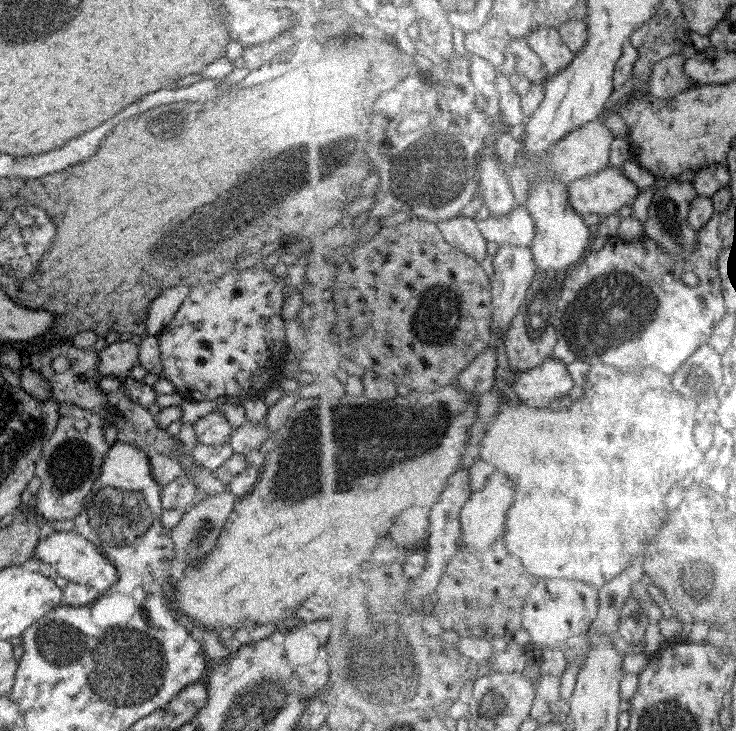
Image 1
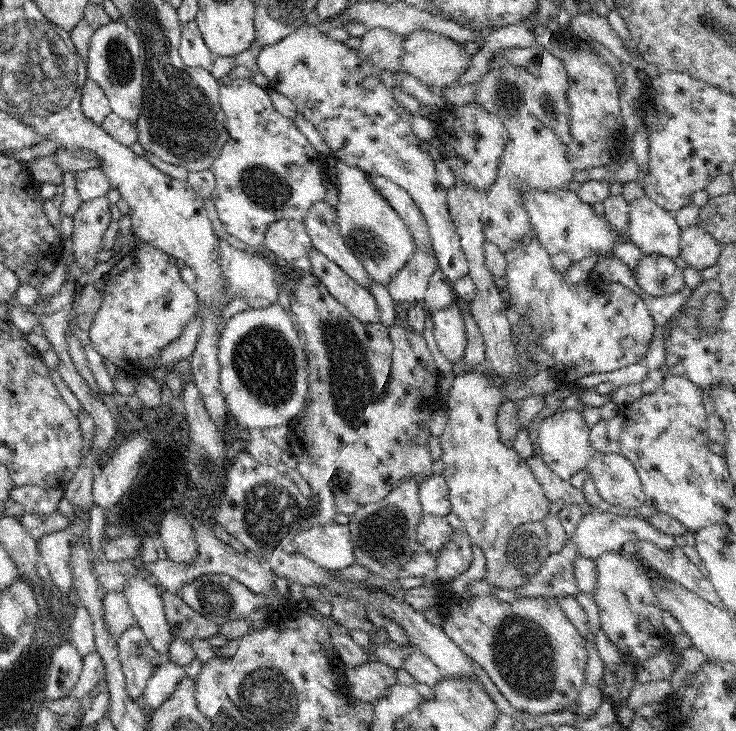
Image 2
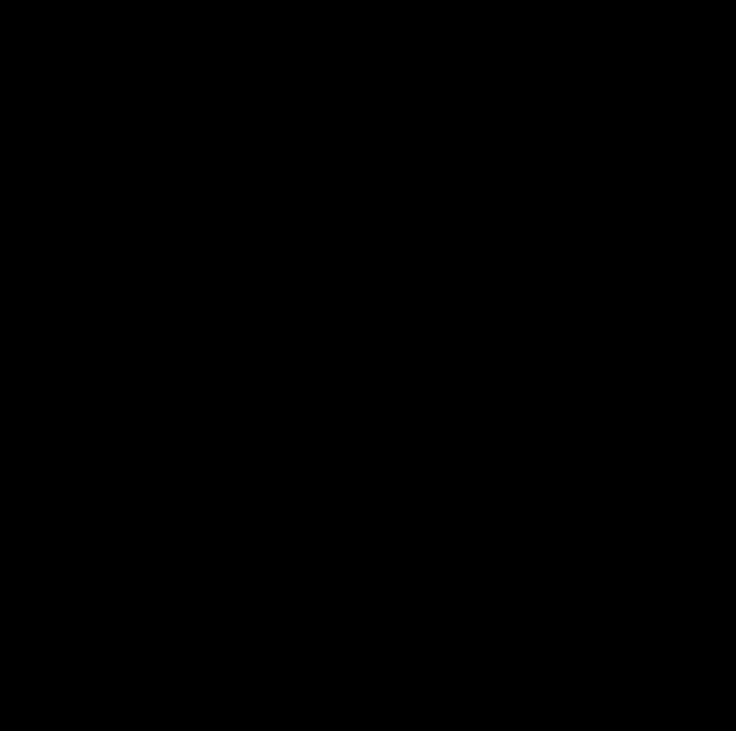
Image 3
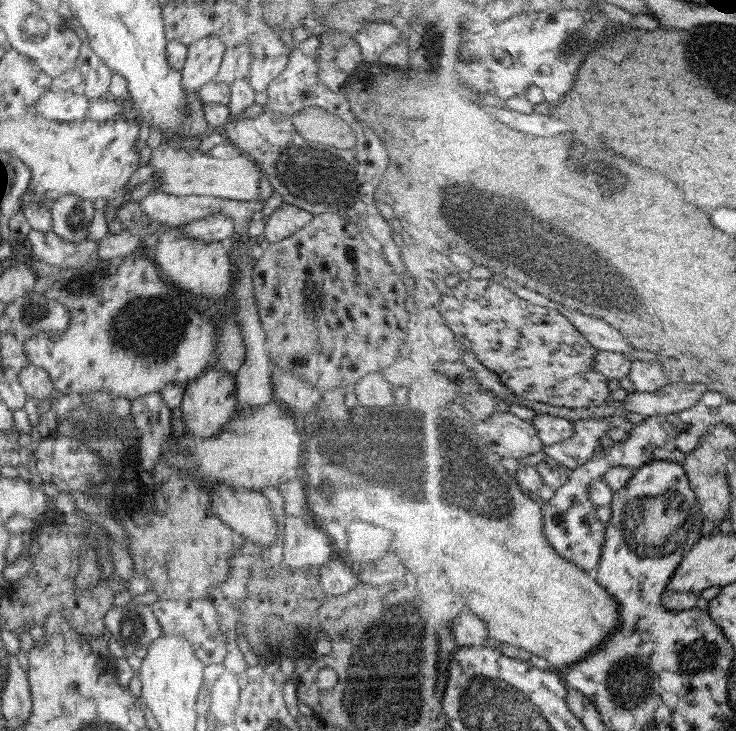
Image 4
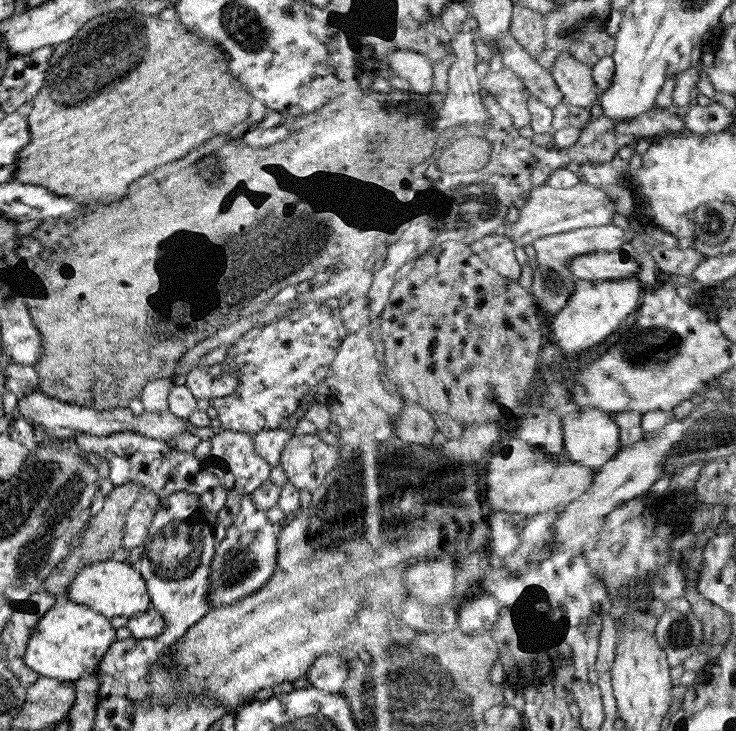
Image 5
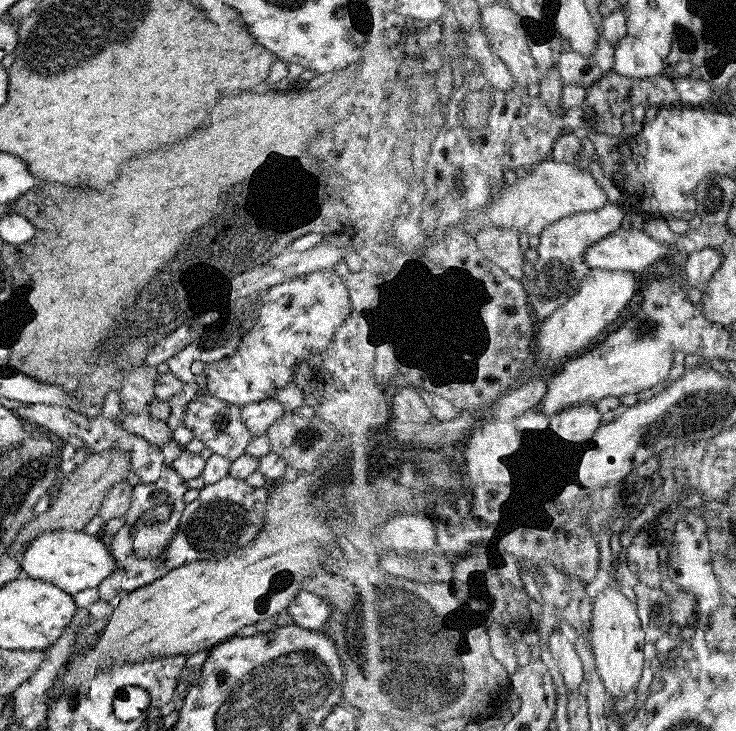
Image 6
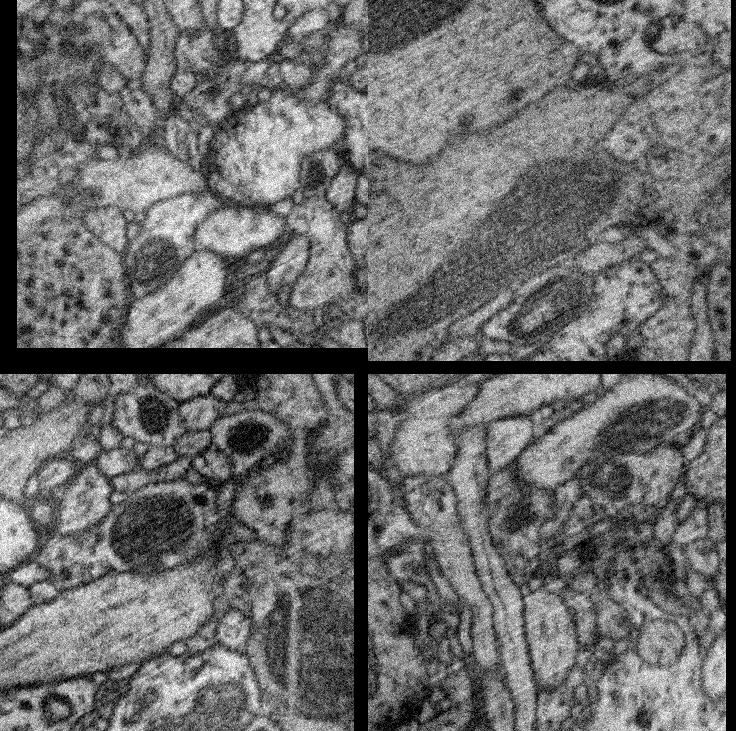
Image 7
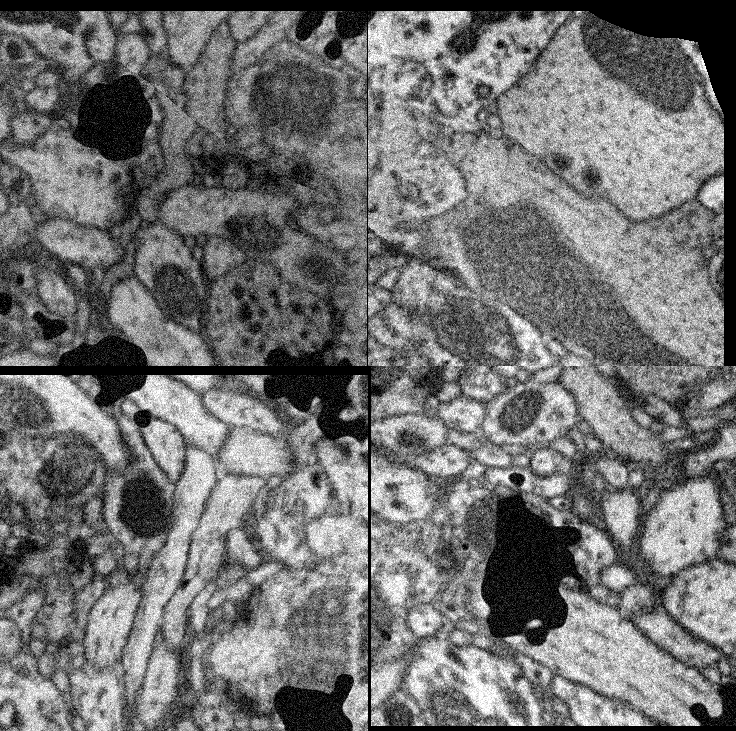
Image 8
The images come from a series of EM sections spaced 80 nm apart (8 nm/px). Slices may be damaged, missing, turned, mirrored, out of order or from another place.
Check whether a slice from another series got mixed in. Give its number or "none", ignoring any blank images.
2

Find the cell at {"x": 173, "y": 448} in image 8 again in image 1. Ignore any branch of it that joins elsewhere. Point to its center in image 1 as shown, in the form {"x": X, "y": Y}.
{"x": 540, "y": 387}

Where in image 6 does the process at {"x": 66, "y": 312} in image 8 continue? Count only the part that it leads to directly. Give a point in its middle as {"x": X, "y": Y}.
{"x": 701, "y": 266}

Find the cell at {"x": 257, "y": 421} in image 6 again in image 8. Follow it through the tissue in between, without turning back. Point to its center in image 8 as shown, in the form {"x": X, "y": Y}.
{"x": 462, "y": 414}

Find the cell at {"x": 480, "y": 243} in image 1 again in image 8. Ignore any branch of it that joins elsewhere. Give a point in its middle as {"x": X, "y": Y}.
{"x": 220, "y": 254}

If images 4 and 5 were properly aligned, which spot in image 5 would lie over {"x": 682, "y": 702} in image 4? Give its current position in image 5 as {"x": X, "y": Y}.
{"x": 133, "y": 726}

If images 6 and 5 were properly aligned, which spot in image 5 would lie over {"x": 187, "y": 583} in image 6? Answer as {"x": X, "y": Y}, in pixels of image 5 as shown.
{"x": 208, "y": 635}

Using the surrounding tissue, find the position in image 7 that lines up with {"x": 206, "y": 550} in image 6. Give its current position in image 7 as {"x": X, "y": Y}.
{"x": 140, "y": 557}

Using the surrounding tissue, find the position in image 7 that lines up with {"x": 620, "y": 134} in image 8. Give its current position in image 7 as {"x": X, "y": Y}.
{"x": 431, "y": 84}

